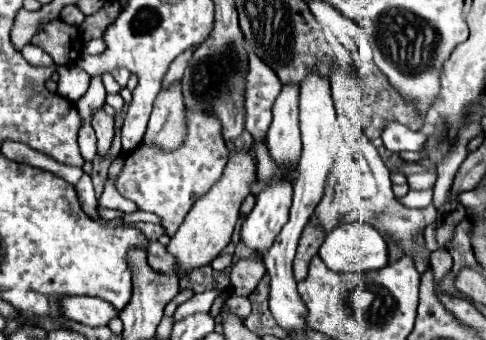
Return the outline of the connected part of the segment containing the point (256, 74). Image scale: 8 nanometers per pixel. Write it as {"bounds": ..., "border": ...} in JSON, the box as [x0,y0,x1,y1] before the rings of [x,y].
{"bounds":[246,52,280,142],"border":[[[250,52],[250,70],[246,80],[246,130],[256,142],[266,142],[268,124],[272,122],[272,104],[280,94],[276,74]]]}

